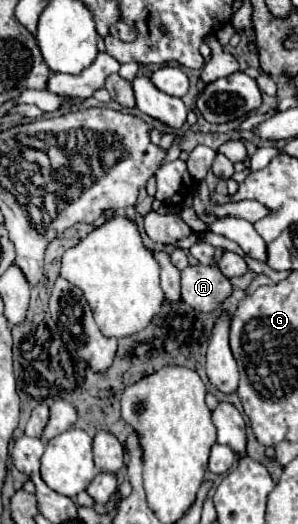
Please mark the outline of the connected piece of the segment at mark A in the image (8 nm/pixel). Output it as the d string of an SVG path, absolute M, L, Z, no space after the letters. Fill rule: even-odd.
M187 266L181 270L183 302L199 312L217 312L233 286L217 266Z

